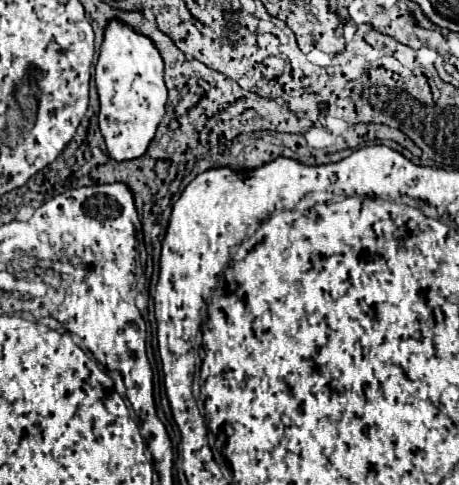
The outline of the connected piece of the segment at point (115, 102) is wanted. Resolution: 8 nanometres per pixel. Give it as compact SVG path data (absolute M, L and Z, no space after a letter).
M111 21L105 29L101 55L95 65L95 83L101 101L99 129L111 159L129 161L145 155L157 125L165 115L167 87L163 83L163 59L145 35L135 33L121 21Z

